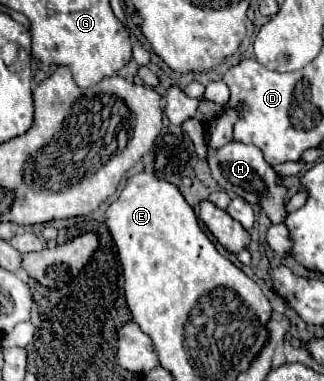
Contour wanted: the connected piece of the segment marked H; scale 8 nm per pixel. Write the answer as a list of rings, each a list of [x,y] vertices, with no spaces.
[[[229,141],[227,145],[223,145],[219,149],[207,149],[207,163],[209,163],[213,179],[217,181],[217,185],[221,189],[243,197],[251,205],[257,203],[269,215],[271,223],[285,221],[285,215],[287,215],[285,205],[283,205],[285,187],[281,187],[273,167],[263,159],[261,149],[257,149],[255,145],[239,143],[239,141]]]

